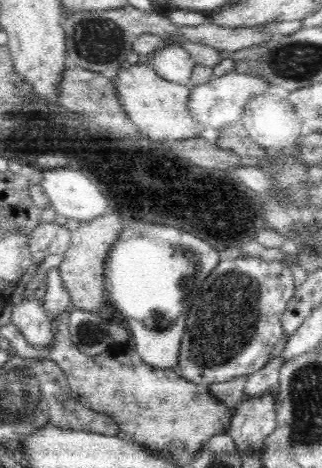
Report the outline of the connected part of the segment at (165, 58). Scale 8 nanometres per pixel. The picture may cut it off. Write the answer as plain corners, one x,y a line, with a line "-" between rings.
172,43
163,45
161,49
150,56
148,65
163,79
179,85
191,86
190,79
196,63
191,56
178,45

